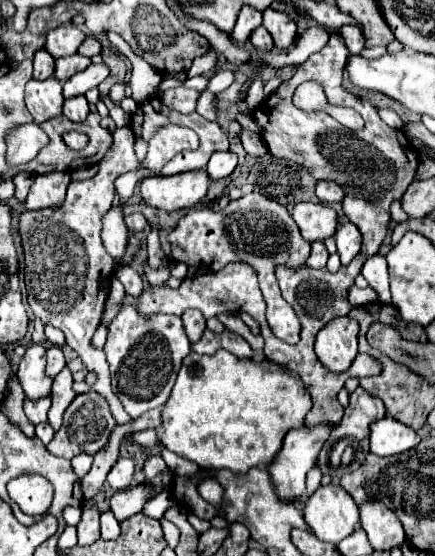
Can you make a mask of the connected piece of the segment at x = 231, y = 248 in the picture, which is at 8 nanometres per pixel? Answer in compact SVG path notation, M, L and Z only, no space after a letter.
M258 192L244 194L240 200L232 200L224 210L212 212L208 208L190 210L178 226L170 232L168 242L172 246L170 258L184 264L200 264L208 270L220 270L230 262L250 264L260 280L264 300L268 304L268 324L272 332L288 342L296 344L301 325L298 316L290 306L280 298L280 286L276 280L276 268L300 268L310 256L310 242L306 242L294 224L290 212L276 200L266 198Z

